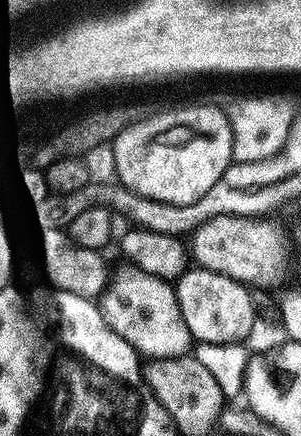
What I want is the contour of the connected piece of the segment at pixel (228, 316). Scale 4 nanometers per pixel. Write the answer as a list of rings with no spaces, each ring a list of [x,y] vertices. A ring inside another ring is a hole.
[[[197,266],[181,273],[175,287],[183,318],[198,341],[207,344],[240,344],[257,324],[257,308],[246,285],[218,272]]]

